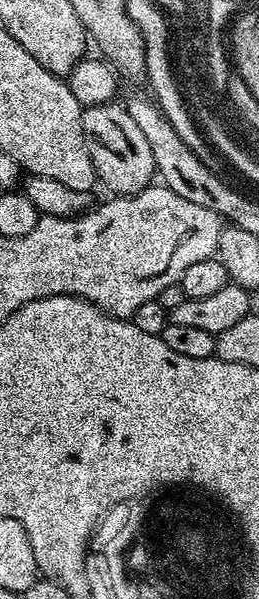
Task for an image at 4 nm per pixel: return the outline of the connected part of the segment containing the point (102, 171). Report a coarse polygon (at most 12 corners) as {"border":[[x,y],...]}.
{"border":[[126,107],[81,113],[97,179],[117,196],[154,183],[150,143]]}

